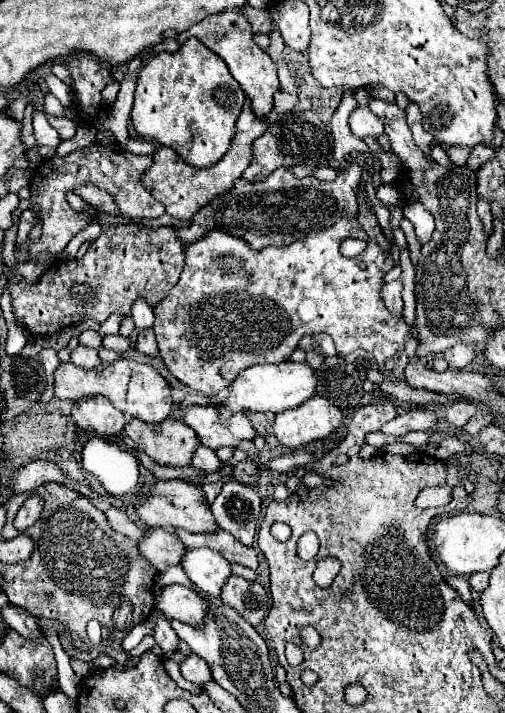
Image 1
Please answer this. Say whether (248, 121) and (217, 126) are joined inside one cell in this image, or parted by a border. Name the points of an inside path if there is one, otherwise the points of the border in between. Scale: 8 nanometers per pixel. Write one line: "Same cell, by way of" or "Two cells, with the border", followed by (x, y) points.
Two cells, with the border (157, 147), (165, 146), (175, 149), (189, 165), (195, 167), (203, 168), (214, 165), (231, 148), (232, 138), (236, 135), (236, 122), (247, 99)

